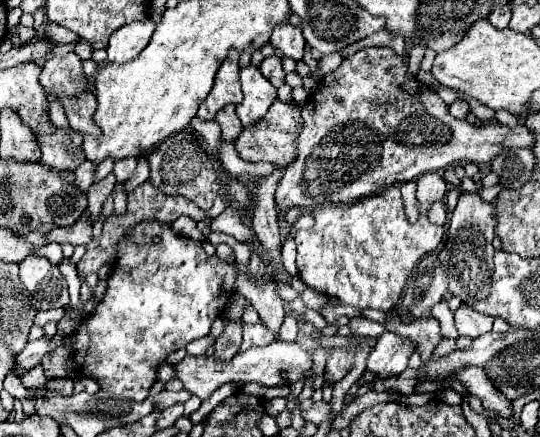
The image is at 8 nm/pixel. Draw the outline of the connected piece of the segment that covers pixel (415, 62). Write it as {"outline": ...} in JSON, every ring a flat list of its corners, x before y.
{"outline":[[416,45,415,52,410,53,410,69,408,70,409,75,416,76,416,74,419,72,424,53,425,46,421,45]]}

